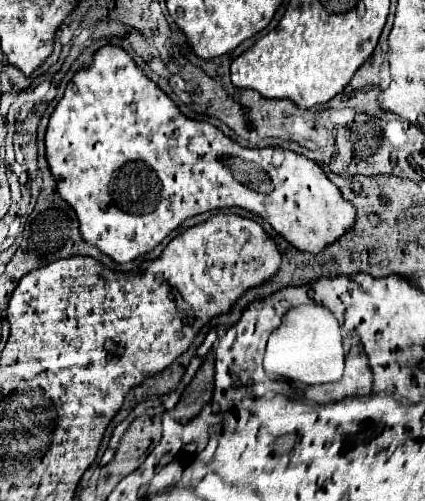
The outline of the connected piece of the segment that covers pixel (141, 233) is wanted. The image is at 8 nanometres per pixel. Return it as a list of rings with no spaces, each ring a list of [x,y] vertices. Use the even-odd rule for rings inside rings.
[[[105,45],[101,47],[89,63],[85,63],[75,75],[73,79],[69,81],[61,101],[57,103],[57,107],[53,109],[51,117],[49,117],[49,125],[47,125],[47,133],[45,133],[45,153],[47,153],[47,163],[49,163],[49,171],[51,175],[55,177],[57,181],[57,193],[63,201],[67,201],[71,205],[71,209],[75,211],[77,215],[77,221],[79,221],[79,231],[81,231],[81,237],[91,243],[93,247],[97,247],[99,251],[103,251],[105,255],[109,255],[113,261],[117,263],[129,263],[133,259],[137,259],[139,255],[145,255],[149,253],[153,247],[157,247],[173,229],[177,229],[181,225],[181,221],[185,221],[187,217],[193,217],[193,215],[199,215],[199,213],[205,213],[205,211],[211,211],[211,209],[223,209],[223,207],[241,207],[245,211],[251,211],[259,217],[263,217],[281,237],[285,237],[293,247],[301,249],[301,251],[309,251],[309,253],[319,253],[325,245],[333,243],[335,239],[339,239],[355,221],[355,209],[351,205],[347,205],[347,201],[341,199],[341,193],[339,189],[327,179],[327,175],[323,173],[323,169],[315,163],[315,161],[309,161],[307,157],[295,153],[295,151],[289,151],[289,149],[247,149],[247,147],[241,147],[237,145],[235,141],[231,141],[227,135],[223,135],[221,129],[217,129],[215,125],[207,123],[207,121],[193,121],[189,117],[185,117],[179,107],[165,95],[165,91],[153,83],[137,65],[135,61],[121,49],[121,47],[115,47],[115,45]],[[225,155],[235,155],[235,157],[241,157],[241,159],[251,159],[253,163],[257,163],[265,173],[267,173],[267,179],[269,179],[269,191],[255,191],[255,189],[249,189],[247,185],[239,183],[233,173],[229,169],[223,167],[223,163],[219,161],[221,157]]]

